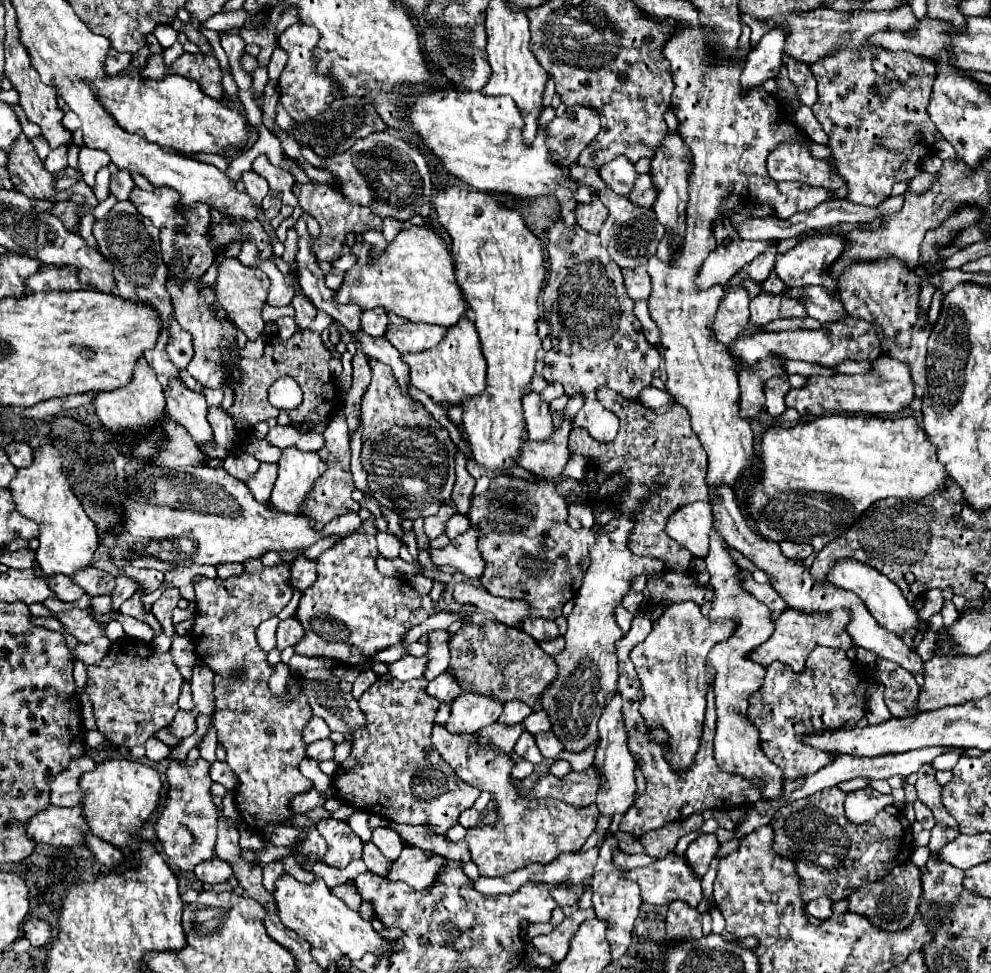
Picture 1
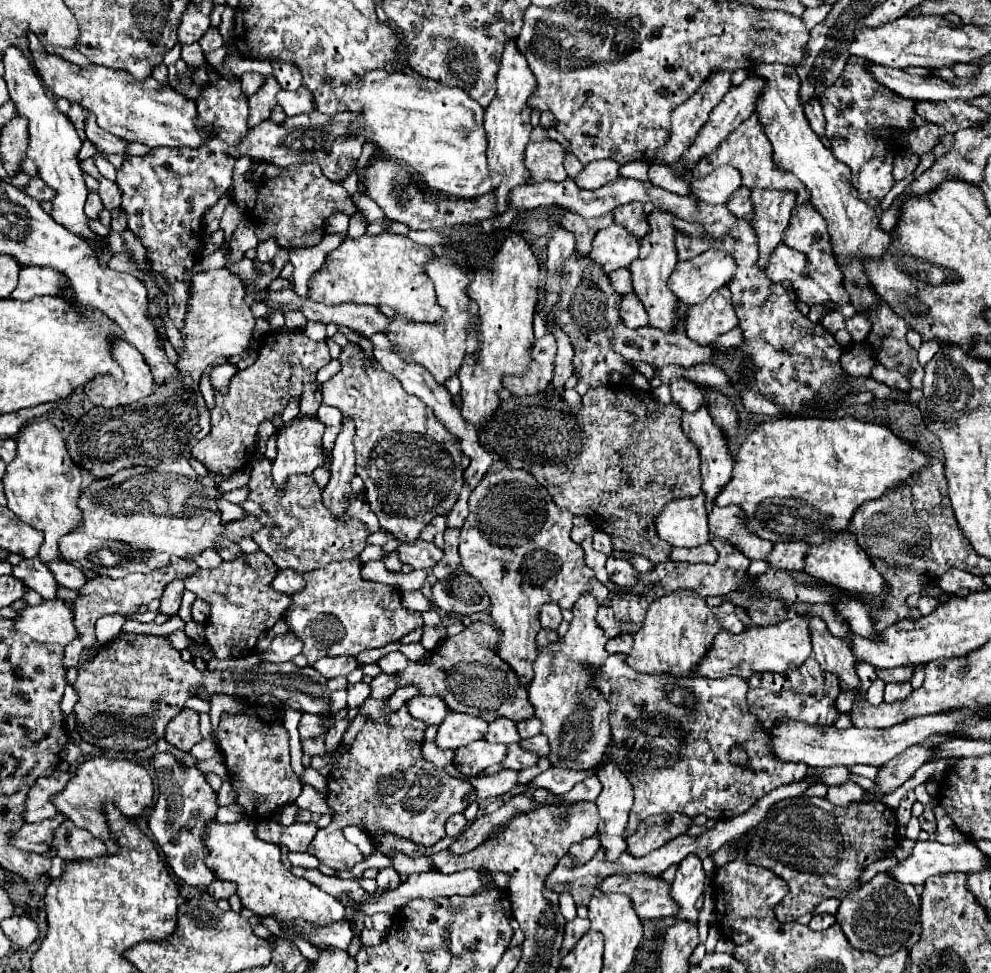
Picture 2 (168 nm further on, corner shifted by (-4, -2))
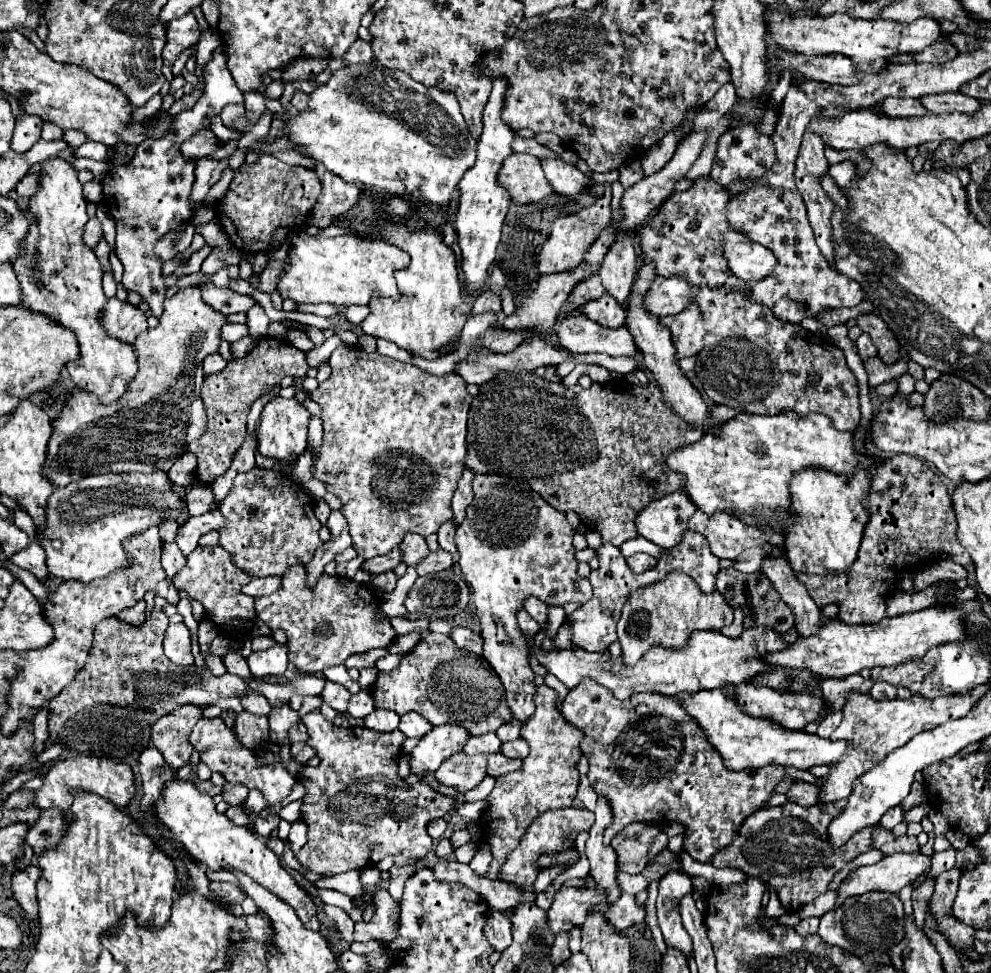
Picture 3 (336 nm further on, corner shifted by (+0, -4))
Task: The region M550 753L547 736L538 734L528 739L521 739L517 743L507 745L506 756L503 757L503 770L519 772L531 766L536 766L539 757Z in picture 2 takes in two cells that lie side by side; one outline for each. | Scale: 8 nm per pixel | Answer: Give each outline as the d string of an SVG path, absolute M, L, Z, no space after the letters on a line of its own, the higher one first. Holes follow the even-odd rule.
M538 734L528 739L521 739L517 742L523 751L530 751L538 757L548 756L550 753L549 741L547 736Z
M512 743L507 745L506 756L503 757L500 766L503 770L519 772L531 766L536 766L538 759L538 755L534 755L530 751L523 751L518 743Z

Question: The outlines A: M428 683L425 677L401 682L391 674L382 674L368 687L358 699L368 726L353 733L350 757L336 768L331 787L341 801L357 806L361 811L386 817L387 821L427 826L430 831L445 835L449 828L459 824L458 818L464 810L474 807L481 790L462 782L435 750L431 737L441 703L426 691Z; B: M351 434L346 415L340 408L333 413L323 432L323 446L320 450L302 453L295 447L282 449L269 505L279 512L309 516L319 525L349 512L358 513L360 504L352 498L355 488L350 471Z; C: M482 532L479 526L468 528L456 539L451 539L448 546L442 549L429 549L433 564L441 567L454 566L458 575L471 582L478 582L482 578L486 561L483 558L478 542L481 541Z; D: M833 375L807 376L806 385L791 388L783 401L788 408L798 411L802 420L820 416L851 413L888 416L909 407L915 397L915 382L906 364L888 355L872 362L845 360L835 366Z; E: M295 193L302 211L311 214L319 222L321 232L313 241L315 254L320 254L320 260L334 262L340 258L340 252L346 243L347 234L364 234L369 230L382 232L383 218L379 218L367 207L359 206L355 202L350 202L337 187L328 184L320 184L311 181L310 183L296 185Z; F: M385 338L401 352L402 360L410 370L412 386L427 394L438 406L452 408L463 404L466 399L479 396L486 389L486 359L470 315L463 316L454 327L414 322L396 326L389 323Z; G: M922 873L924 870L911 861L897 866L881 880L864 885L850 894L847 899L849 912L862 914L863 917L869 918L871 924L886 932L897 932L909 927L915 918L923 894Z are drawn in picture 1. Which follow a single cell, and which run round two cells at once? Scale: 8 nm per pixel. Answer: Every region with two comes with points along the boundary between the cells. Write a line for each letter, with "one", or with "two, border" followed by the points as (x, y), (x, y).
A: one
B: two, border (317, 451), (317, 455), (326, 467), (308, 494), (302, 513)
C: one
D: two, border (871, 362), (870, 367), (863, 373), (836, 373)
E: one
F: two, border (450, 327), (446, 336), (436, 345), (428, 349), (407, 352), (402, 355)
G: one

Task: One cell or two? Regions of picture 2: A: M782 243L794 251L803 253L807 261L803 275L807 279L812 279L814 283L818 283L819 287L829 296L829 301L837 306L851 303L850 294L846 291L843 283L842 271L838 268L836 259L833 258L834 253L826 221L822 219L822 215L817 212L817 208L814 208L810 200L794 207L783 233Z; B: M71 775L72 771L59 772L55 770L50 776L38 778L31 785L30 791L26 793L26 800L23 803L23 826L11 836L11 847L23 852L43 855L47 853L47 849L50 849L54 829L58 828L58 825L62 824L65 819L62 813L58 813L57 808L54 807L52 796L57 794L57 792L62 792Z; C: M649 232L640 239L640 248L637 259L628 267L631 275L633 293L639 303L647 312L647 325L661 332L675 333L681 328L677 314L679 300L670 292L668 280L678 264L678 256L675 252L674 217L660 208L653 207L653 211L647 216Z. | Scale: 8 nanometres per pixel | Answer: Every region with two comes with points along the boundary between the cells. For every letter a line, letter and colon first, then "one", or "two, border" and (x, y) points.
A: one
B: two, border (59, 813), (39, 821), (23, 823)
C: one

